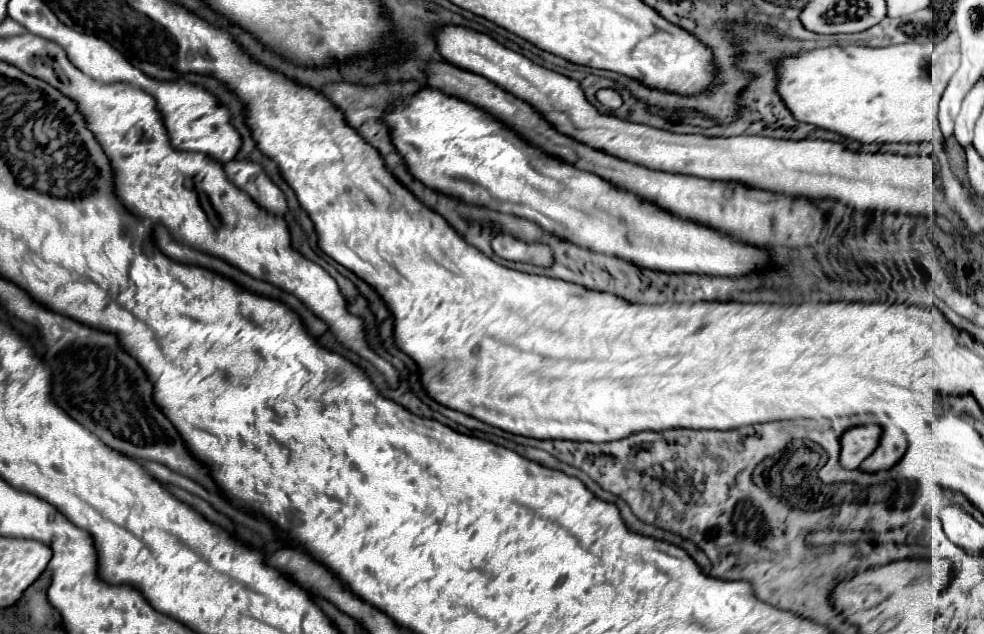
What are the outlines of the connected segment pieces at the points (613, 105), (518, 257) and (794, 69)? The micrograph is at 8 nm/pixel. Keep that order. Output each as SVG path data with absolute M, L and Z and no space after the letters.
M600 89L600 91L596 93L596 97L598 97L598 101L600 101L604 107L608 107L610 111L614 111L614 109L618 109L618 107L622 105L622 97L620 97L616 91L612 91L612 89Z
M492 239L492 249L498 257L510 259L510 261L526 261L534 265L550 265L552 257L536 257L538 247L536 245L526 245L518 239Z
M904 43L904 45L890 45L890 47L824 47L824 49L816 49L810 53L802 53L796 57L788 57L778 65L778 73L780 73L780 85L778 85L778 93L784 99L784 103L790 107L792 115L798 121L804 123L812 123L818 125L822 129L828 131L836 131L842 137L860 141L860 143L914 143L914 141L932 141L934 137L934 129L936 129L936 113L938 113L938 101L936 101L936 91L932 89L924 89L924 83L930 83L930 53L932 53L932 43Z

